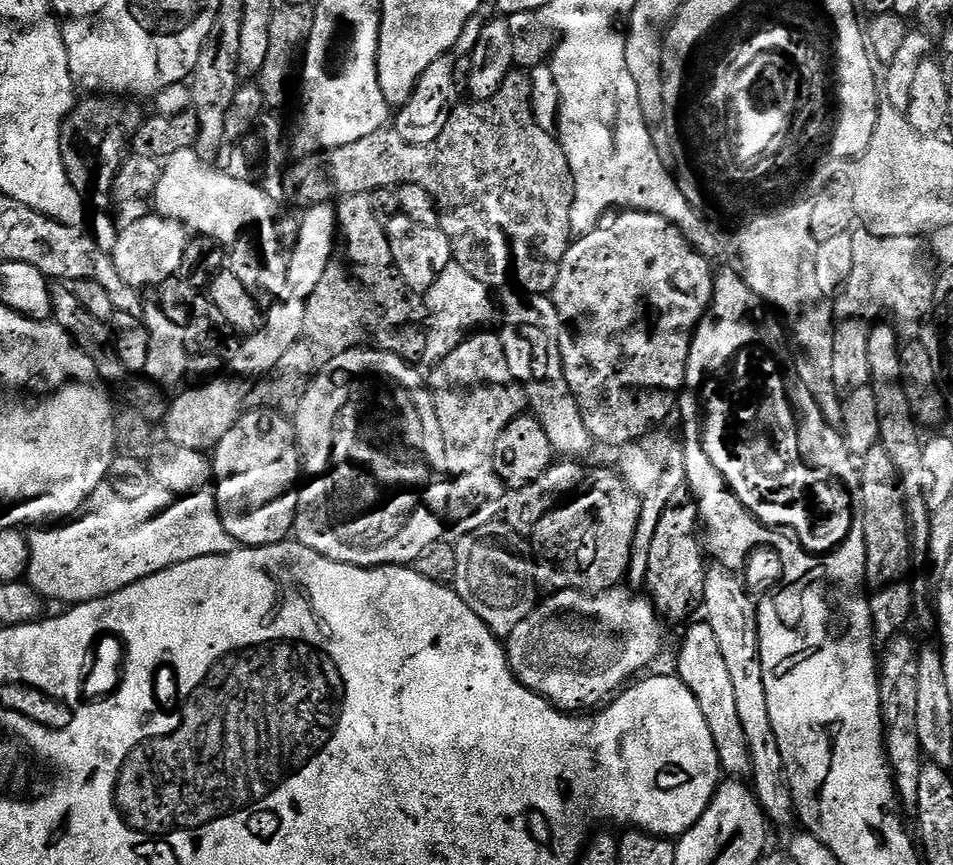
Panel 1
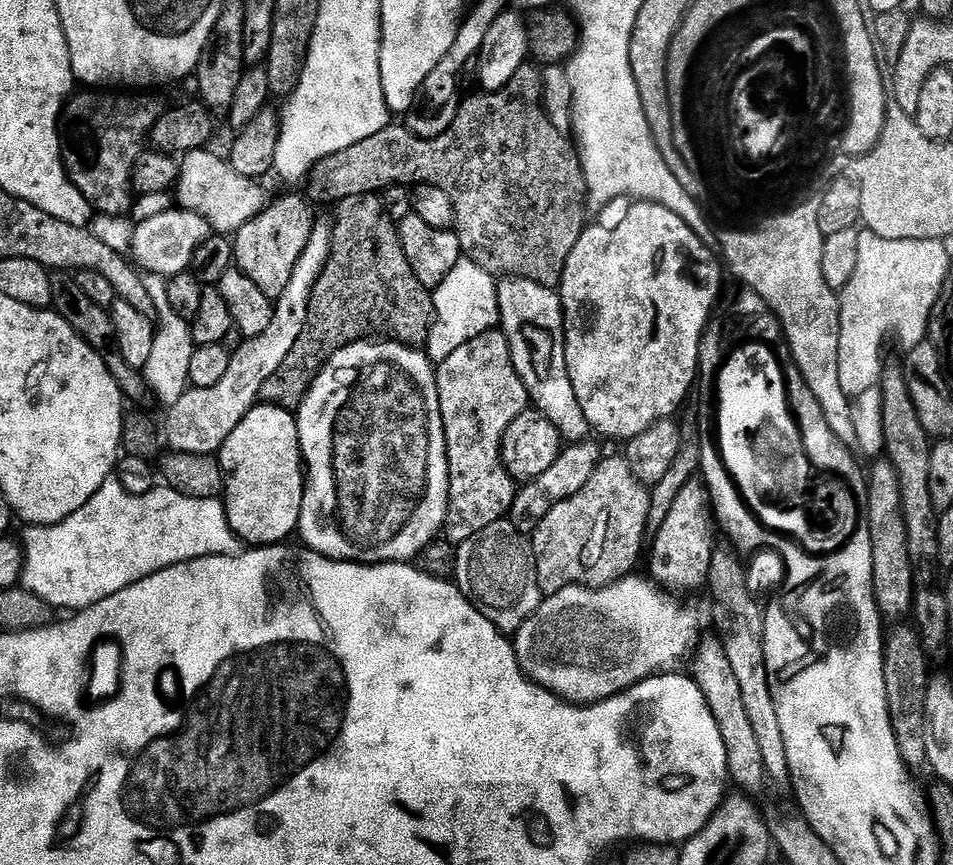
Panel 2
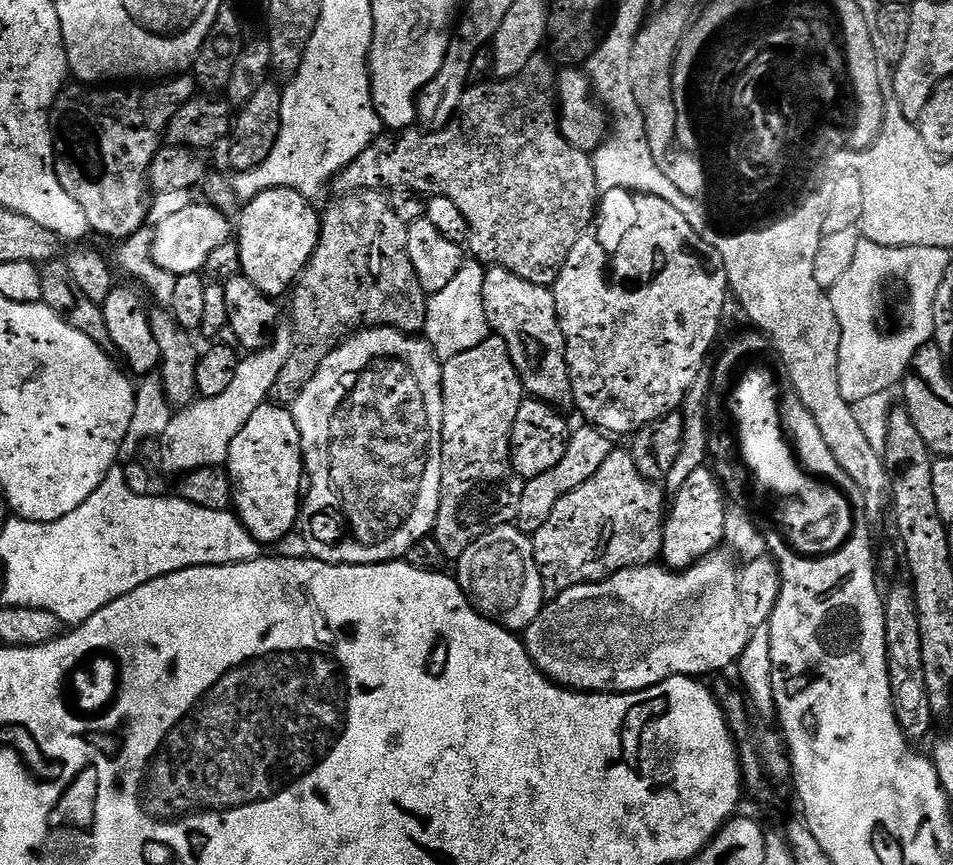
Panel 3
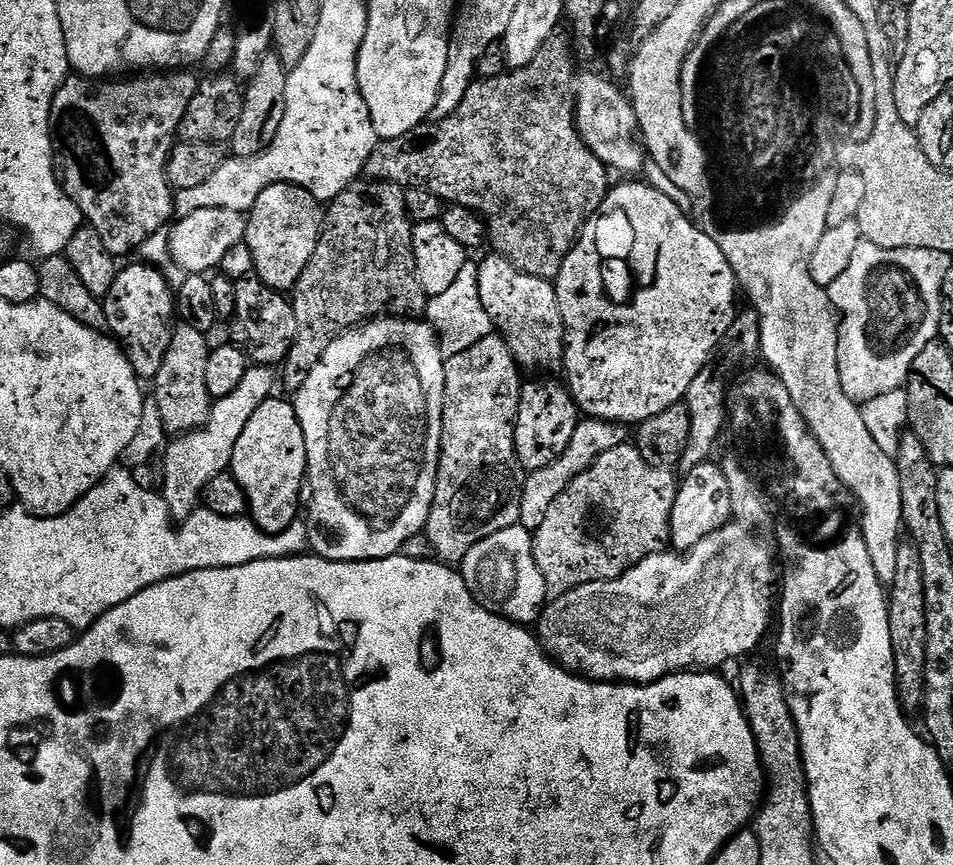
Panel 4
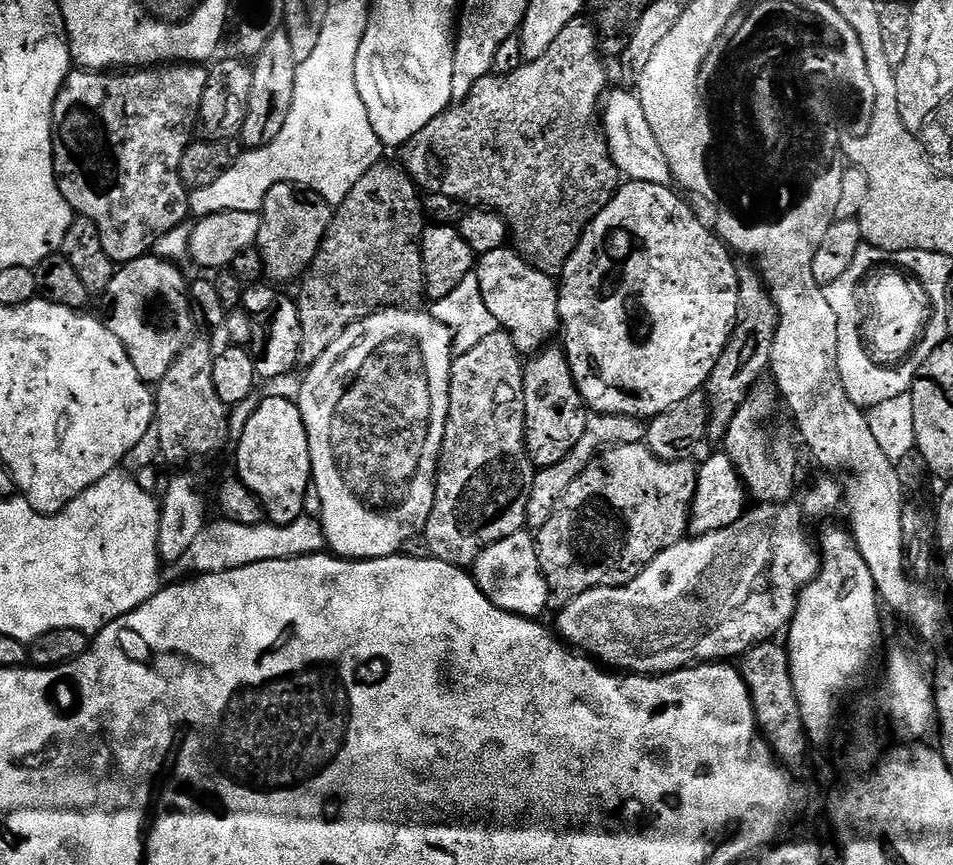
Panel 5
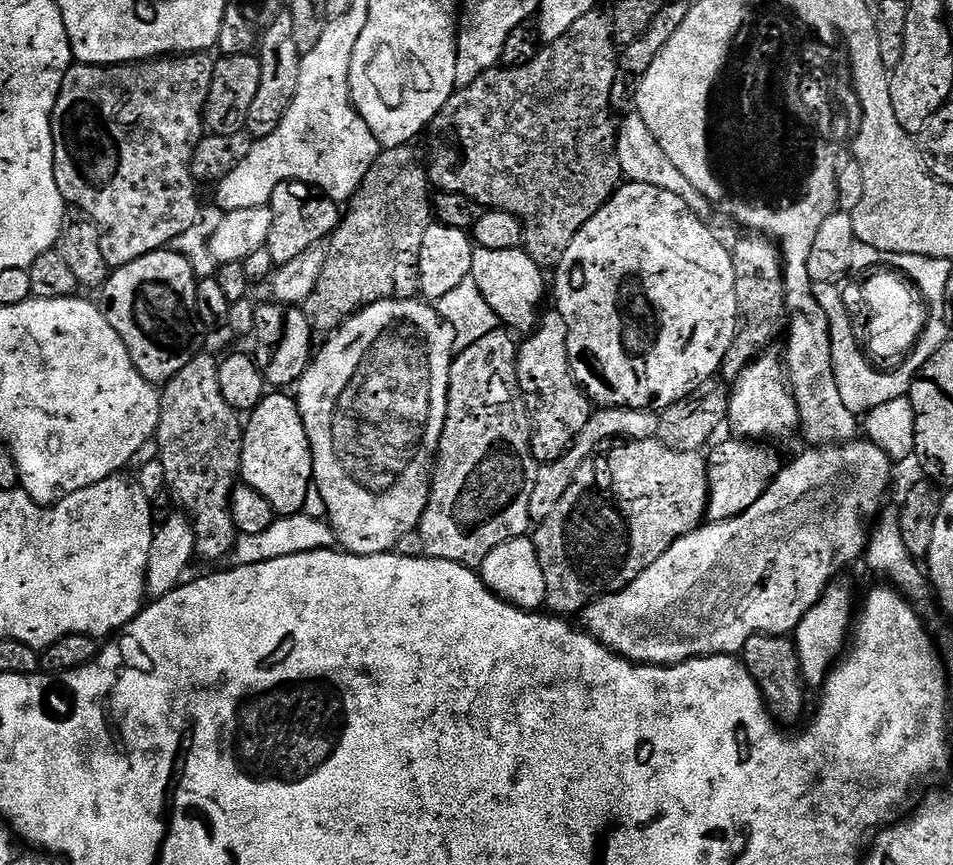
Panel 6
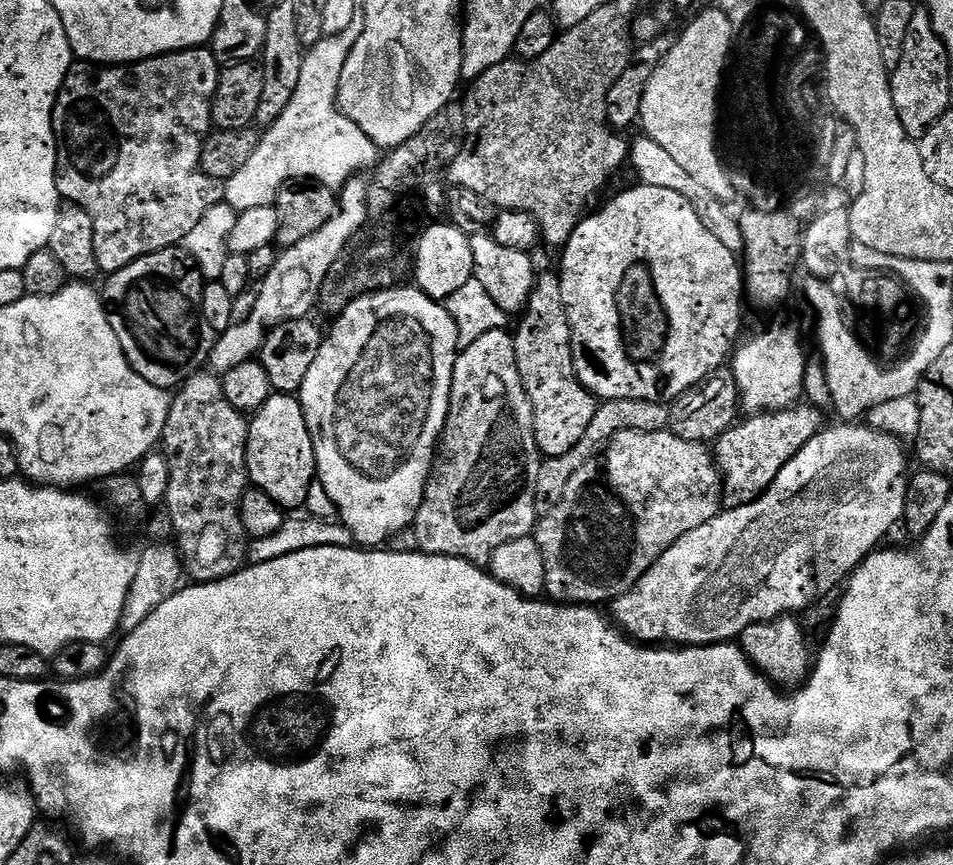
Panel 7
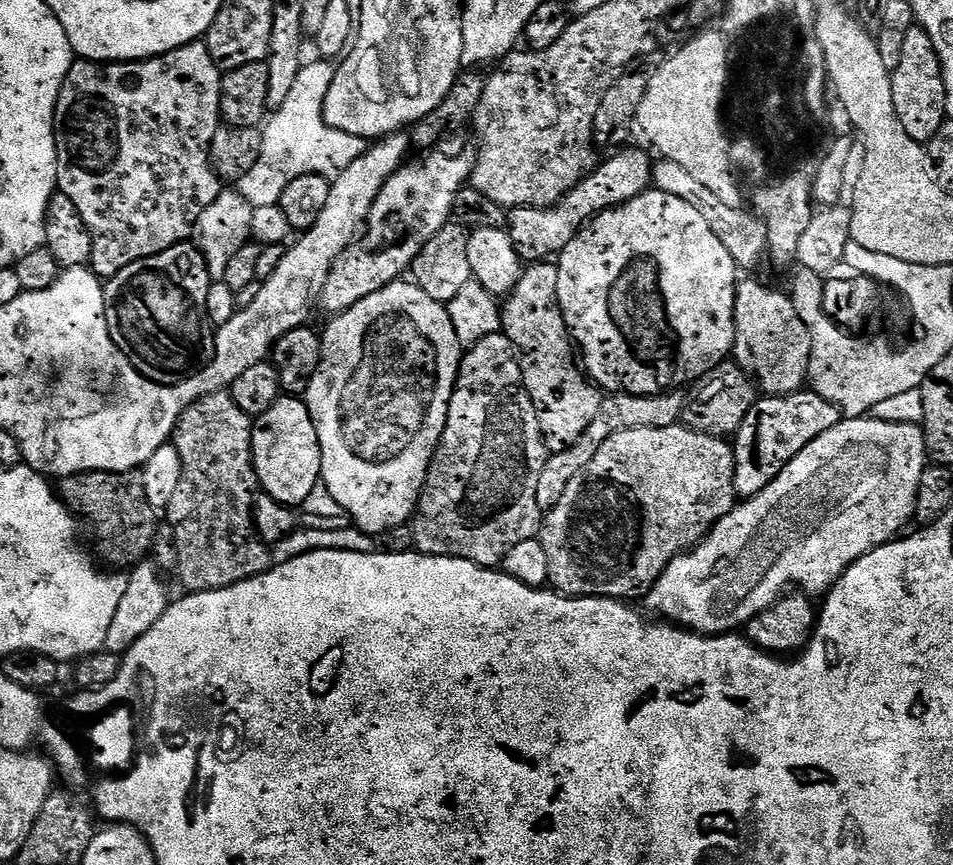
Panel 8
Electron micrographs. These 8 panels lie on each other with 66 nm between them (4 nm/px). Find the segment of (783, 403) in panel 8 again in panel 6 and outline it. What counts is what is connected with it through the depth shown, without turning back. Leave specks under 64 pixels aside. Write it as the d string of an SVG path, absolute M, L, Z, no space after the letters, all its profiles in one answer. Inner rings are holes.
M743 438L731 439L724 440L721 444L713 443L706 456L708 461L708 511L706 516L713 524L726 522L730 518L750 510L750 506L754 506L754 502L758 502L758 498L762 498L762 494L768 488L768 485L776 479L776 473L782 467L782 460L776 457L774 449L767 448L772 447L767 443L753 442Z

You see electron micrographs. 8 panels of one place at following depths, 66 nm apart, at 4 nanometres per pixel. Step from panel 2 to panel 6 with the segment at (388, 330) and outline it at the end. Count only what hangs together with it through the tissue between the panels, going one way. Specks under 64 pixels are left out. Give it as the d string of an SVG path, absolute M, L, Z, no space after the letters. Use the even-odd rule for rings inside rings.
M403 144L397 148L384 148L380 157L366 170L366 178L356 187L352 199L347 201L340 225L326 244L324 265L318 274L314 290L302 305L313 333L331 334L356 312L383 300L410 300L420 291L420 255L422 234L434 223L428 169L416 157L415 147Z

